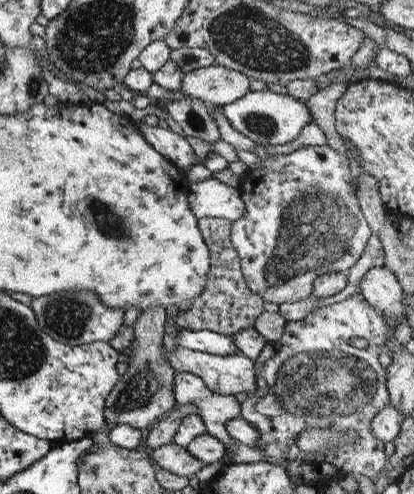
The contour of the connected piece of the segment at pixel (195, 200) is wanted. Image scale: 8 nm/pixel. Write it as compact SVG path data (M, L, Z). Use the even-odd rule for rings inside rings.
M211 176L190 184L188 203L198 219L214 217L235 222L247 214L239 188L232 188Z

